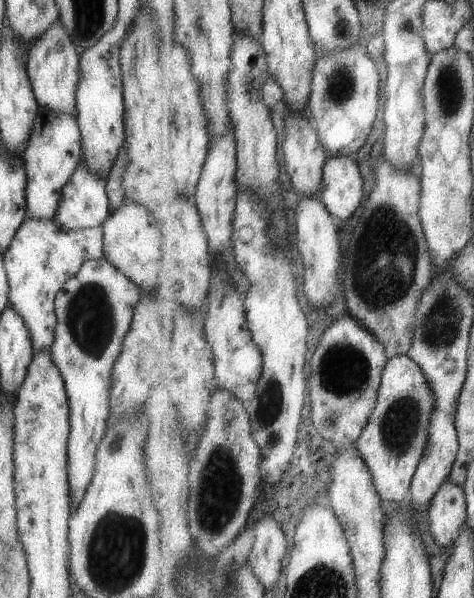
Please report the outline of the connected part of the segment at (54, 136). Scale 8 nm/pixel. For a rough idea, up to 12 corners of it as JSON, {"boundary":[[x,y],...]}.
{"boundary":[[37,107],[22,152],[25,216],[51,221],[80,162],[69,115]]}

